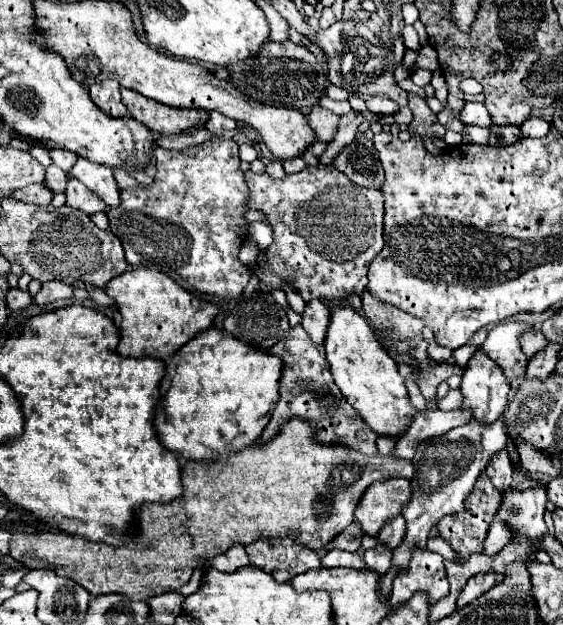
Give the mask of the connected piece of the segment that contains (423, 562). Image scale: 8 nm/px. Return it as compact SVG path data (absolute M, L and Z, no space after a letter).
M412 549L408 569L400 571L394 577L390 601L402 603L408 601L416 591L428 593L430 601L438 601L448 595L448 577L444 569L444 557L428 549Z

